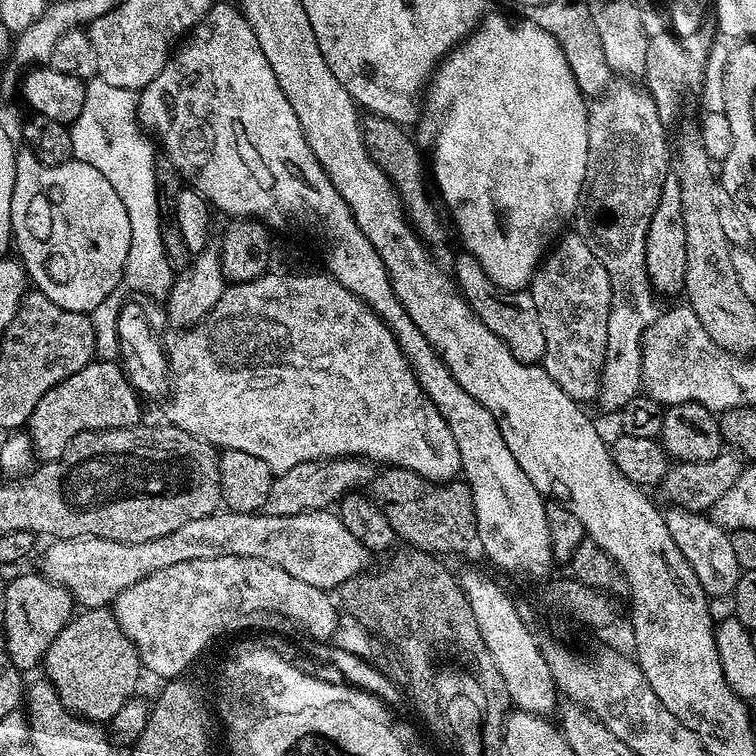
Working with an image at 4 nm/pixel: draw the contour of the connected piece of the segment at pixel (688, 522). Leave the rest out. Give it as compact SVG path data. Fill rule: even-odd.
M679 506L665 511L664 521L674 538L674 546L678 546L678 550L682 550L682 558L690 562L704 593L709 598L731 597L738 586L742 569L738 558L734 558L734 546L729 529L716 523L711 515L686 512Z

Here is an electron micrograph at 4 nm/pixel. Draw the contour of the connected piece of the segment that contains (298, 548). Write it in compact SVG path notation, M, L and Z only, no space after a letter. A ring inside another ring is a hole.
M217 510L206 518L194 518L186 526L178 526L174 534L166 534L162 538L154 538L141 544L127 544L117 540L107 540L97 536L74 538L73 540L52 540L40 560L38 572L45 581L53 580L61 584L81 605L81 609L103 608L111 605L117 594L140 581L143 576L162 570L166 566L174 566L178 562L190 562L202 558L218 558L219 556L249 556L270 562L286 574L294 574L294 578L302 578L302 582L310 582L310 586L325 590L336 590L342 582L360 575L369 567L370 554L346 526L342 526L339 515L335 511L303 512L289 516L269 516L267 514L238 513Z

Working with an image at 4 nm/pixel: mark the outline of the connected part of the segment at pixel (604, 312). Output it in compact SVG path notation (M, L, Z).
M583 235L567 236L547 253L540 267L532 273L530 291L534 306L538 306L542 334L546 334L542 361L546 374L550 374L572 400L592 402L599 394L606 358L606 322L612 301L610 274L606 274L606 266L602 266L594 250L590 250Z

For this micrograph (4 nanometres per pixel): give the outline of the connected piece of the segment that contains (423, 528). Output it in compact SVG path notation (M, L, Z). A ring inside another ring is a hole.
M388 466L377 471L376 477L366 485L366 495L382 514L386 514L397 537L413 544L413 549L444 557L451 552L464 552L477 543L472 492L463 479L436 484L405 468Z

